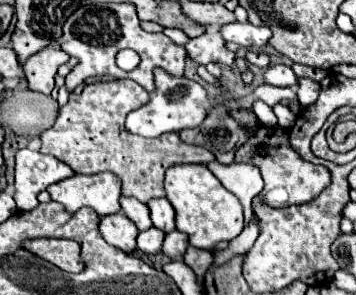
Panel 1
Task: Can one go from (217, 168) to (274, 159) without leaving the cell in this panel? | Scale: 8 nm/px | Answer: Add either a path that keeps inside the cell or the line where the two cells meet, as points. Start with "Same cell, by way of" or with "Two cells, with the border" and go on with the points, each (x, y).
Two cells, with the border (234, 162), (252, 163), (252, 165), (255, 165), (260, 170), (264, 188), (258, 196)

